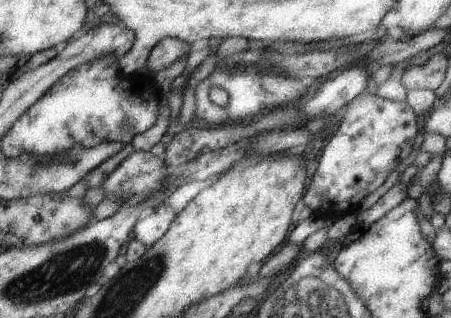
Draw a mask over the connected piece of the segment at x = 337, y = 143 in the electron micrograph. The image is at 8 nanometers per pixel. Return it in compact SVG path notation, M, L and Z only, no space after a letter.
M366 92L359 94L349 103L340 114L340 120L341 124L323 149L307 193L302 198L304 205L313 209L316 216L331 219L333 222L343 215L358 211L361 201L385 183L390 173L402 161L401 145L411 145L421 126L421 119L407 102L396 102Z

